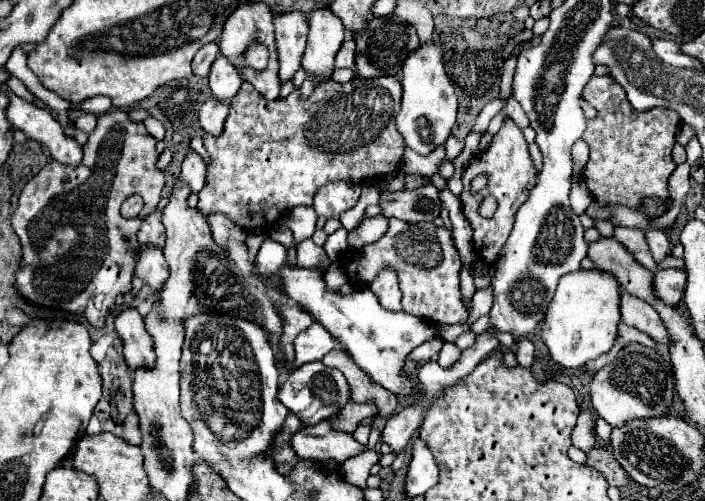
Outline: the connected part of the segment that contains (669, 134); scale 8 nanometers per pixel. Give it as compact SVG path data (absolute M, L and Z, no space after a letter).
M592 75L582 97L596 109L596 117L588 119L582 139L590 145L590 159L584 167L582 179L592 197L600 205L622 203L638 209L646 197L668 201L668 177L676 169L672 161L674 135L680 125L680 115L670 109L648 109L638 113L626 99L626 91L610 77Z

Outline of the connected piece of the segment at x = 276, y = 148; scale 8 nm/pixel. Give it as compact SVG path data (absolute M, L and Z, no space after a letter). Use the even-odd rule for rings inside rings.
M354 77L348 83L326 81L314 89L308 99L300 97L300 89L292 91L284 99L264 99L252 83L244 83L238 95L230 103L230 115L224 123L222 135L204 135L204 147L208 153L216 153L206 165L206 185L198 193L198 211L204 215L224 213L234 225L244 231L256 231L262 227L274 227L286 211L298 205L312 205L316 191L334 181L368 183L386 175L396 175L402 167L404 139L396 129L396 115L400 111L402 87L394 77L360 79Z

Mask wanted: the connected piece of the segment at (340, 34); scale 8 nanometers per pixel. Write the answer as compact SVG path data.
M314 5L310 11L308 47L302 59L302 67L308 75L328 77L334 71L334 57L346 39L346 29L338 15L328 5Z

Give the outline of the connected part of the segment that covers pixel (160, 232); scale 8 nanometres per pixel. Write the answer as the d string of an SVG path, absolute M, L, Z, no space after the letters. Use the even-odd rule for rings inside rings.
M156 207L152 213L148 213L148 217L142 219L142 227L140 227L140 231L138 231L138 241L140 241L140 243L164 247L166 233L164 233L164 225L162 225L160 219L162 219L160 207Z

